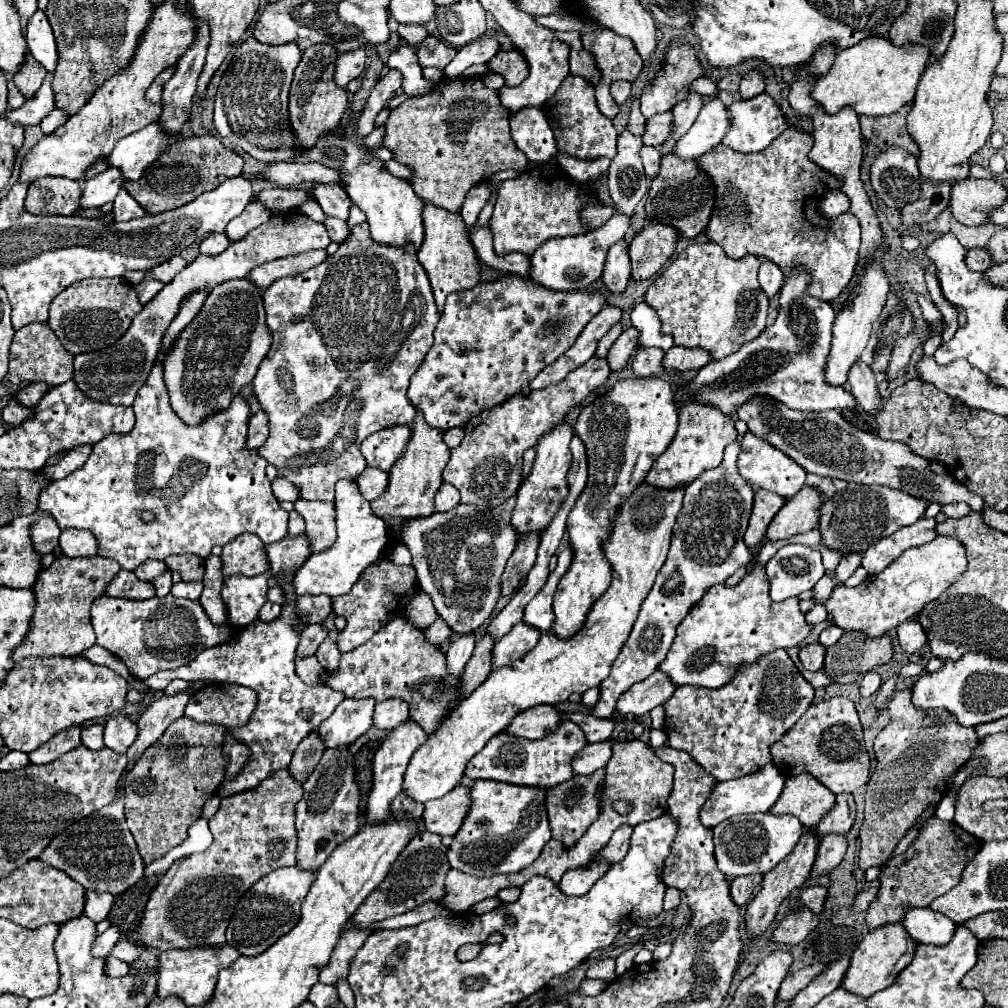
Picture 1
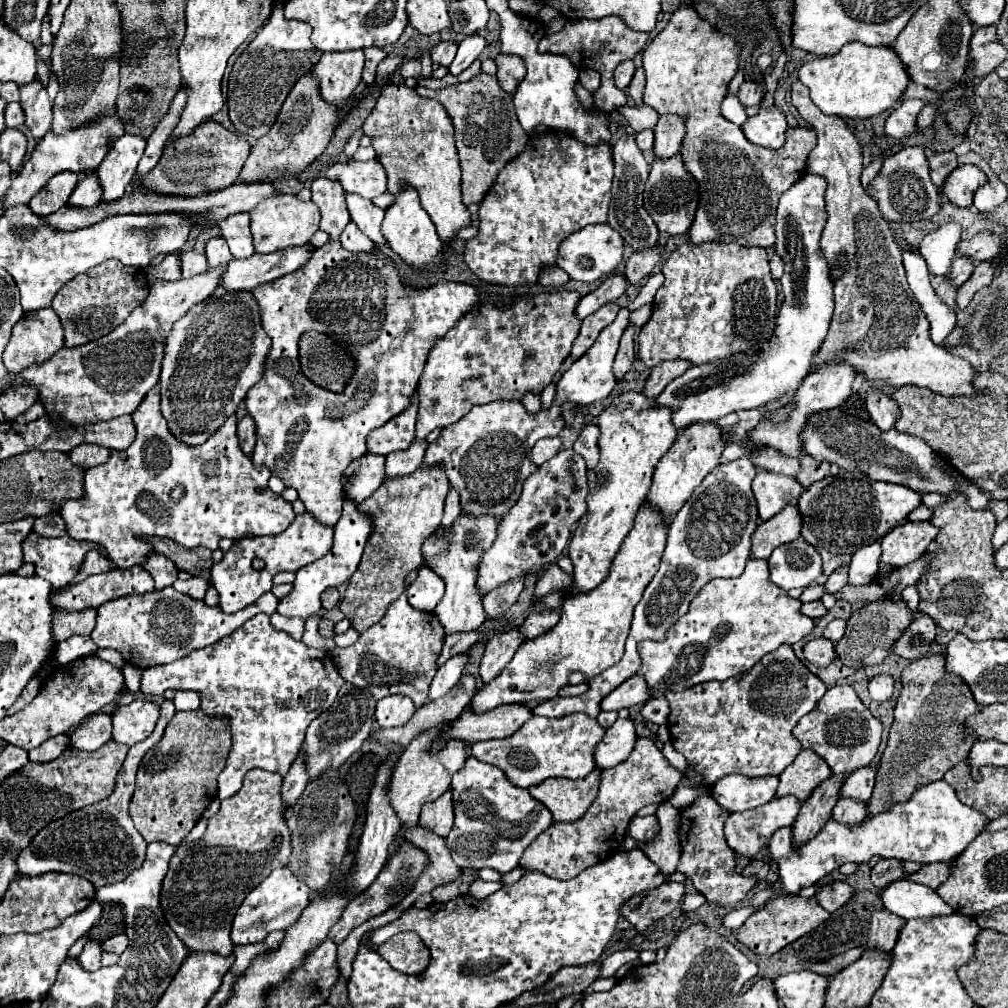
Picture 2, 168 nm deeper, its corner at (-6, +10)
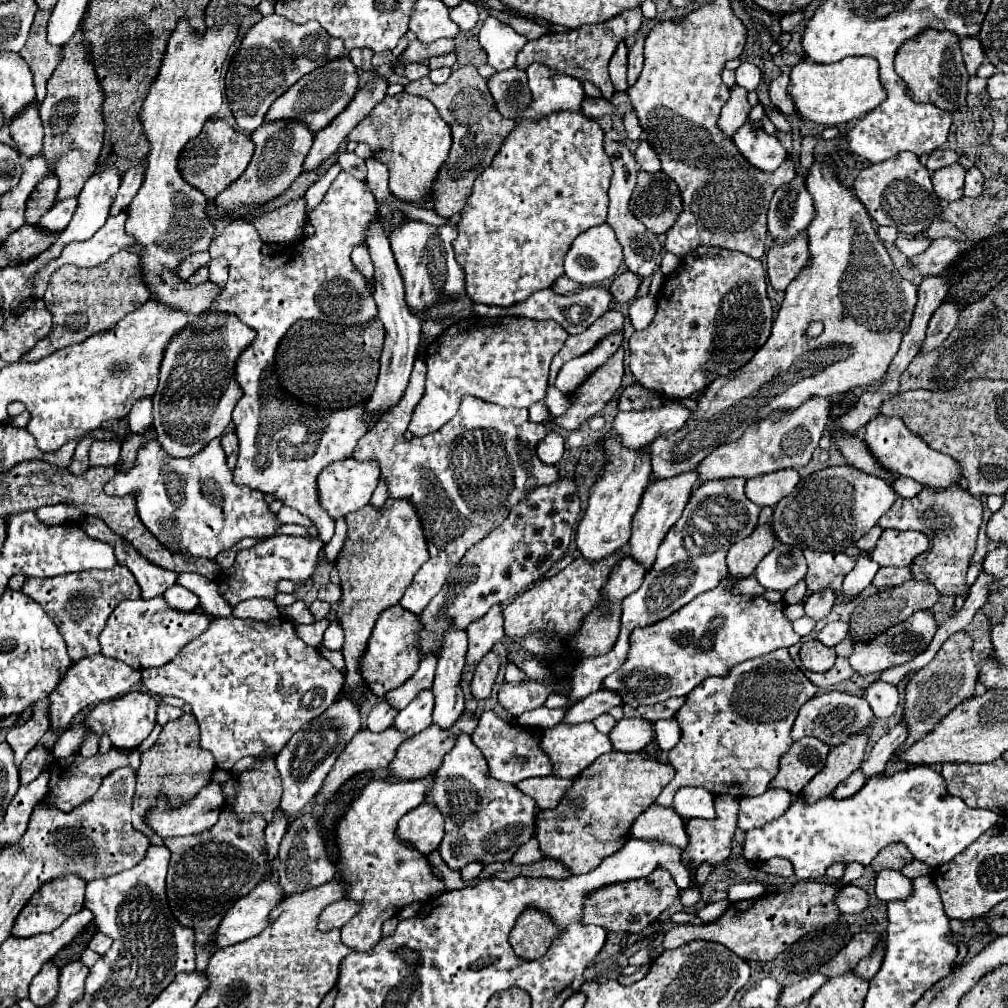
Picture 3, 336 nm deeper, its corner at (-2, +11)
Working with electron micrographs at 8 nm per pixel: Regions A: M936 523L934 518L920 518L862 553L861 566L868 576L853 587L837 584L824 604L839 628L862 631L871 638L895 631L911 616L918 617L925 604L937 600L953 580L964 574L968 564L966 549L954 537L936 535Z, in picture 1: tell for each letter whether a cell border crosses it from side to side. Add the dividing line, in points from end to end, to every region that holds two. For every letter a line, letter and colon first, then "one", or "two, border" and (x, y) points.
A: two, border (937, 535), (926, 543), (910, 547), (881, 571), (868, 575)

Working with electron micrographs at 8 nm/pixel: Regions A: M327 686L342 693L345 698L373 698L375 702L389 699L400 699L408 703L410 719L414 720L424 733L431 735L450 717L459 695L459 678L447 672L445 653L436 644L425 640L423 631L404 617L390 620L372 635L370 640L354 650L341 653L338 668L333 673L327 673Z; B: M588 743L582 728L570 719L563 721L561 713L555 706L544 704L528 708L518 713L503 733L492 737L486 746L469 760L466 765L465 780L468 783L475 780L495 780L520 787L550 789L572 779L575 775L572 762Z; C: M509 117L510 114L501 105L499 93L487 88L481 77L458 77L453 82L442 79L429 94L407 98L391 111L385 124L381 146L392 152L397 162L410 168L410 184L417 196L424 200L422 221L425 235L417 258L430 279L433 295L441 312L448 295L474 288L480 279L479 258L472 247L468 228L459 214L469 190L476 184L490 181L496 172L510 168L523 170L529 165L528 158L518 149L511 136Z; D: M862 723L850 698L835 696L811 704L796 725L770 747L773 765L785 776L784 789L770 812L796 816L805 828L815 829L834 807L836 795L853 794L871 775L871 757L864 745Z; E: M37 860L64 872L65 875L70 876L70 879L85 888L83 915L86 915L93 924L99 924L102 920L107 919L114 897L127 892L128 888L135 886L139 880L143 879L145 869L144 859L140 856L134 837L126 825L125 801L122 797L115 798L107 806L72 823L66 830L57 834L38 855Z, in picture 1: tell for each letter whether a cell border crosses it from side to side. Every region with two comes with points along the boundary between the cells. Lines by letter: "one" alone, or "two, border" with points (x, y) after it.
A: one
B: two, border (563, 721), (546, 735), (537, 739), (527, 739), (507, 732), (503, 733)
C: two, border (424, 203), (426, 201), (434, 203), (458, 213)
D: two, border (785, 777), (802, 771), (808, 771), (835, 795)
E: two, border (85, 891), (108, 892), (113, 897)

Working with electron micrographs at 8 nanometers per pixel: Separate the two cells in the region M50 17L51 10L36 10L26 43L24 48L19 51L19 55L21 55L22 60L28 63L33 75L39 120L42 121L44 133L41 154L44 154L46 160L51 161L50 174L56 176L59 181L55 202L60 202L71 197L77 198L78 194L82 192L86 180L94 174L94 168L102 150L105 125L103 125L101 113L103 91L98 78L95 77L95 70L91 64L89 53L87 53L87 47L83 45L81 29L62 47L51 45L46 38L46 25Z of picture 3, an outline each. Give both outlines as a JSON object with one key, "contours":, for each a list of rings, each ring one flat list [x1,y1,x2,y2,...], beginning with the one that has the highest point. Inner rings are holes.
{"contours":[[[37,9,24,48,19,51,33,75,37,105,47,94,47,83,62,60,62,48,47,41,47,24,51,10]],[[81,29,61,48,62,60,47,83,46,98,38,105,44,133,41,154,51,161,50,174,59,181,55,202,77,198,82,192,86,180,94,174,105,129,101,113,103,91,95,77,87,47,83,45]]]}

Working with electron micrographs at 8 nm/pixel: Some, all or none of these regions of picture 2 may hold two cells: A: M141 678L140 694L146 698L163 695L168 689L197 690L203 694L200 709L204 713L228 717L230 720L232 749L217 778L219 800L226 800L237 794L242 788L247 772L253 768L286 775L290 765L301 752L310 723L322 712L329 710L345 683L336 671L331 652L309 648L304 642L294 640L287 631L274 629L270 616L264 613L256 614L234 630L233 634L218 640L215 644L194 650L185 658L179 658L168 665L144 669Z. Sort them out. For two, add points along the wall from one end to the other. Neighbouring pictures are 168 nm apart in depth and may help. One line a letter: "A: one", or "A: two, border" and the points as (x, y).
A: one

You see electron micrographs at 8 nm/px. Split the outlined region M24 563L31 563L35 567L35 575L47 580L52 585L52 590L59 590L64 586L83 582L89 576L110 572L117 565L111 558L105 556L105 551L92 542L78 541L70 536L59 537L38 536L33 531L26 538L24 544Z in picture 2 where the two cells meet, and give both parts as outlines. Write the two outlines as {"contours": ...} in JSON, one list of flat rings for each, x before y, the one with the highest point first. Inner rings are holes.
{"contours":[[[31,531,23,544,24,563,33,564,35,575,50,582,52,590,59,590,75,576,91,548,105,555,105,551,92,542,74,540,67,535,43,537]],[[91,548,90,551,84,556,82,564,80,564,79,570,73,578,71,578,66,586,77,584,77,582,83,582,89,576,100,574,104,572,110,572,117,567,116,563,111,558,100,554,100,551]]]}

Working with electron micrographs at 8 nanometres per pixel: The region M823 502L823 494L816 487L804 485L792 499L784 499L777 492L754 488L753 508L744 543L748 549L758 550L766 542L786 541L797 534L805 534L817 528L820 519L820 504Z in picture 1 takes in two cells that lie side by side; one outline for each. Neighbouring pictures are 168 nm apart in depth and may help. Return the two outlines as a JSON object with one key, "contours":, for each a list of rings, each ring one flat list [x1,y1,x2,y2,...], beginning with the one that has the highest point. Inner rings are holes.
{"contours":[[[804,485,774,516,763,543,786,541,817,528,822,502,823,494,819,488]],[[754,488,753,508,744,533,744,543,748,545,748,549,756,551,763,546,768,526,786,504,787,499,777,492]]]}

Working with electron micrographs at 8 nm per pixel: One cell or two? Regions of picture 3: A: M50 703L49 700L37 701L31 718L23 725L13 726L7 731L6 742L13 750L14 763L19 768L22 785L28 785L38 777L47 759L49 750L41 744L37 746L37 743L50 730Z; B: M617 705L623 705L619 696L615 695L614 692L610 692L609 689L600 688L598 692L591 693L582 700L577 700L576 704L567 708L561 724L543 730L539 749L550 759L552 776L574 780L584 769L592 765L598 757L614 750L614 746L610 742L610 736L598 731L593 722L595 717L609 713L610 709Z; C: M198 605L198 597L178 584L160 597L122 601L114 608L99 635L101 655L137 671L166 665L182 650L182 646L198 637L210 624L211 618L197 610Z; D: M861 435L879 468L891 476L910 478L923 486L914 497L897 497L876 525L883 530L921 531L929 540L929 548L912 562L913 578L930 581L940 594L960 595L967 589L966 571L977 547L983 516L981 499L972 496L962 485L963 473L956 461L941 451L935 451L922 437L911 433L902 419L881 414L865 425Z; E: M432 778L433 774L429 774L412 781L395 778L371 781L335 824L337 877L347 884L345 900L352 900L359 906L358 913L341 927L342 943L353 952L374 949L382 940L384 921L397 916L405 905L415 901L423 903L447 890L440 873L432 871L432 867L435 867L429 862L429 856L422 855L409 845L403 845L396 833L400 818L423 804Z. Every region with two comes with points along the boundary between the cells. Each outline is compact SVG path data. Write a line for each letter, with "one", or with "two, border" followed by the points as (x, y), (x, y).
A: two, border (37, 746), (34, 746), (25, 755), (19, 764), (19, 768)
B: two, border (592, 722), (582, 721), (573, 724), (561, 724)
C: two, border (163, 596), (165, 602), (175, 611), (189, 612), (196, 610)
D: two, border (961, 484), (949, 483), (945, 486), (923, 486)
E: one

